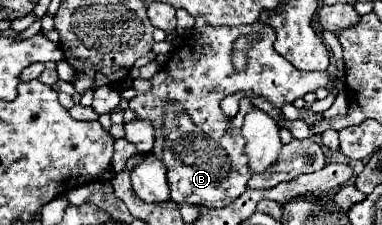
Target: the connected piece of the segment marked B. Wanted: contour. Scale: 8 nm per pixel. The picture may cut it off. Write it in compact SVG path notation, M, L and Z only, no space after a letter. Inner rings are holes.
M197 17L193 33L181 41L171 53L169 63L151 79L151 91L129 101L137 119L147 119L155 127L153 155L167 165L169 191L175 203L221 209L231 205L247 189L251 169L239 133L243 117L253 103L241 99L237 117L229 121L219 107L223 97L237 91L251 91L263 95L281 109L285 103L293 103L297 97L303 97L317 87L327 87L327 73L301 73L299 69L293 69L285 57L273 53L273 41L273 29L261 21L251 27L209 27ZM241 35L255 35L255 51L249 53L247 69L235 71L231 53L233 41Z

